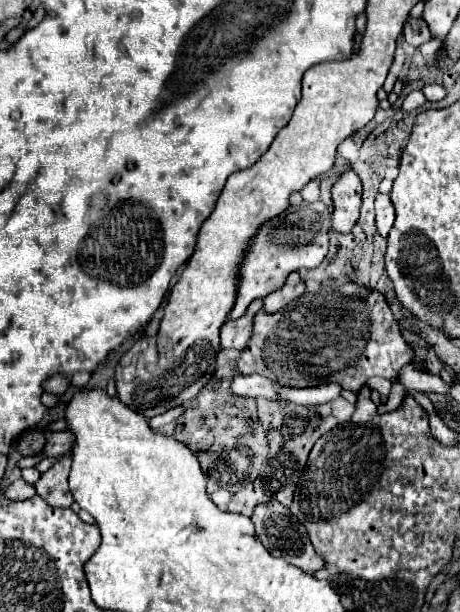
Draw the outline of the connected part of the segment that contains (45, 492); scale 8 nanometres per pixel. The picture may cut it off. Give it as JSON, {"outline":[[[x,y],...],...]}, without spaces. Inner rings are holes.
{"outline":[[[63,456],[47,472],[43,472],[35,484],[37,494],[53,508],[69,508],[73,504],[73,496],[67,486],[69,468],[71,468],[71,458]]]}

